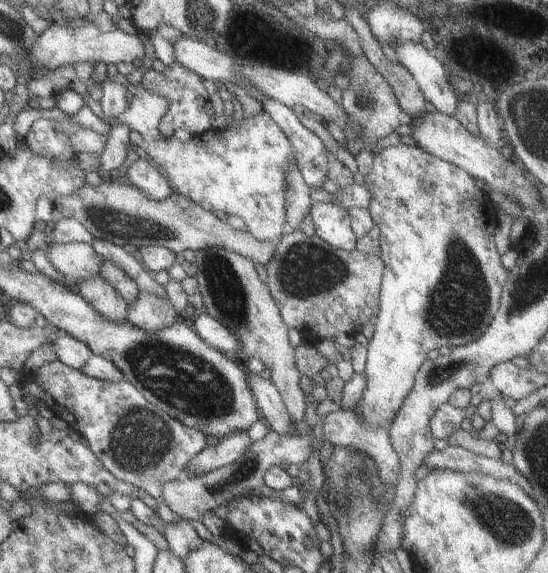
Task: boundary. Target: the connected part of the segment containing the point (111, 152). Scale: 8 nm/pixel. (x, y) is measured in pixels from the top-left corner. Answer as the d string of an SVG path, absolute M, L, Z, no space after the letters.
M114 123L110 126L104 151L98 156L98 171L112 171L122 165L126 151L130 148L129 132L126 123Z

